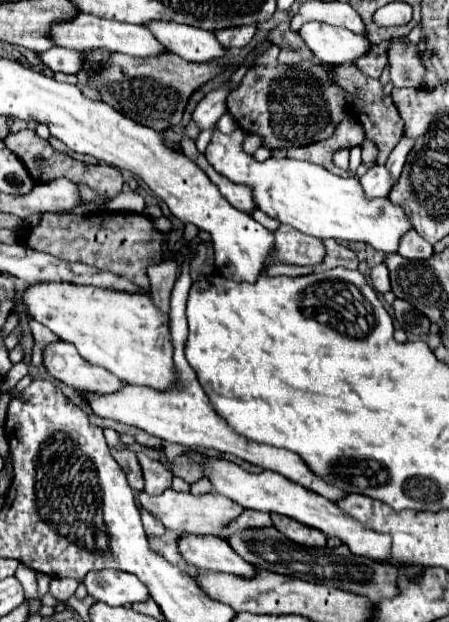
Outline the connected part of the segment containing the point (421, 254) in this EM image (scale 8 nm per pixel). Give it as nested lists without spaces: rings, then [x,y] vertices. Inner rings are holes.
[[[413,230],[409,232],[409,236],[405,236],[405,240],[401,240],[397,254],[409,260],[427,260],[433,256],[433,246],[421,236],[417,236],[417,232]]]

